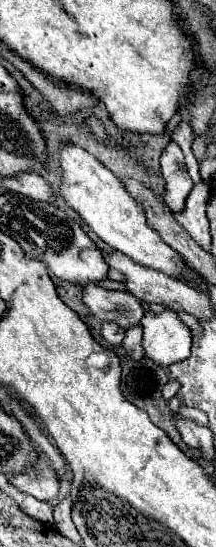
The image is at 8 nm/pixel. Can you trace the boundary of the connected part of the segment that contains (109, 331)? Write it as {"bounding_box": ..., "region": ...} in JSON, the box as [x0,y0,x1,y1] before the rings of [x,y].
{"bounding_box":[101,324,125,346],"region":[[[103,324],[103,330],[101,330],[103,338],[113,344],[113,346],[121,346],[123,344],[123,336],[125,336],[125,330],[115,326],[115,324]]]}

